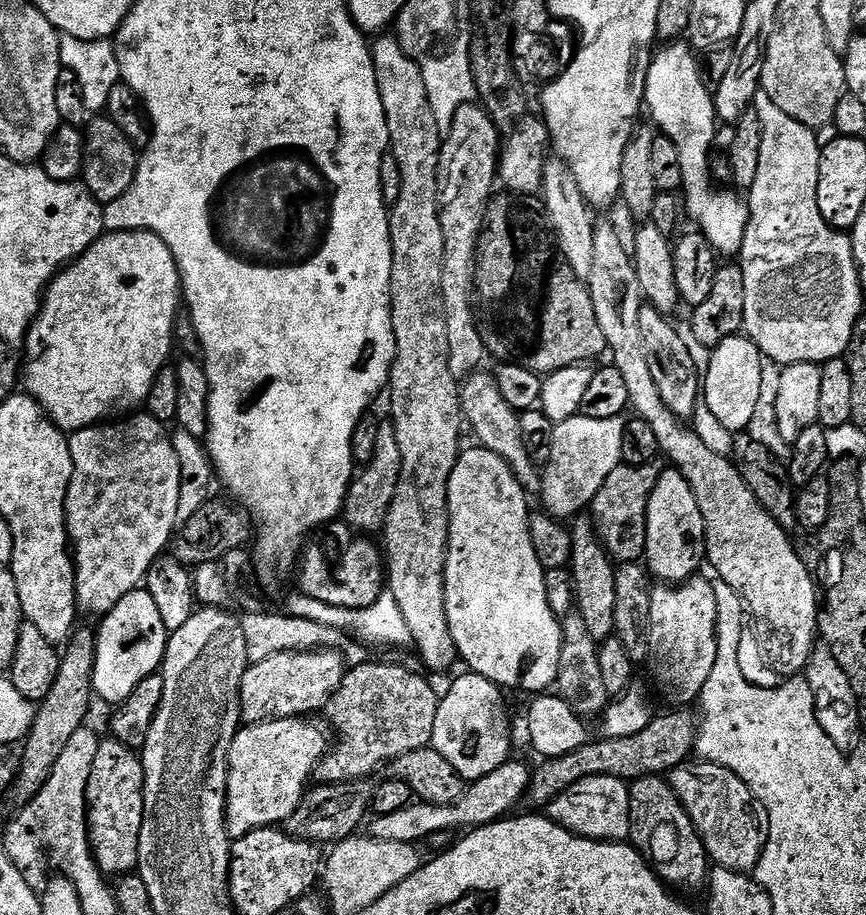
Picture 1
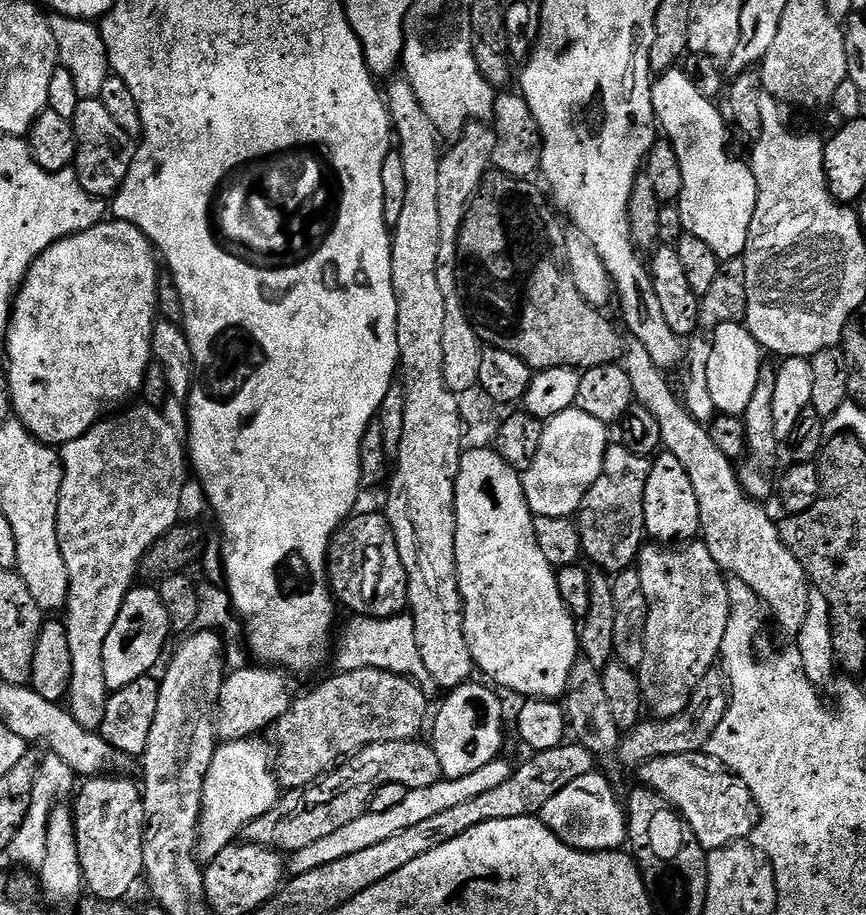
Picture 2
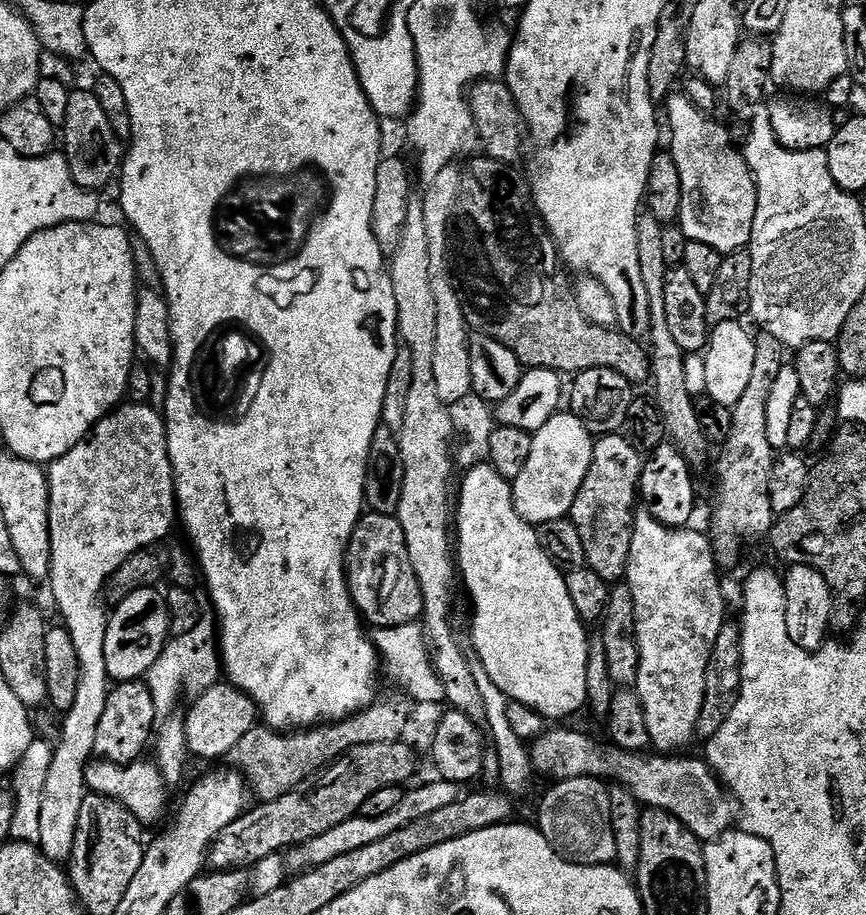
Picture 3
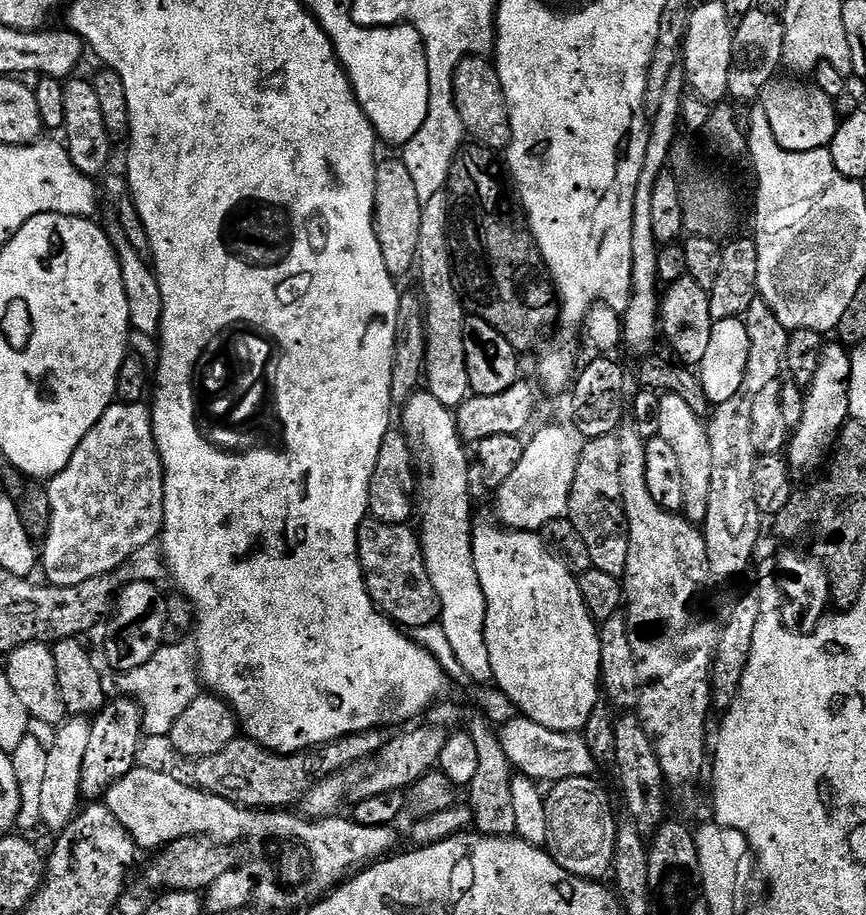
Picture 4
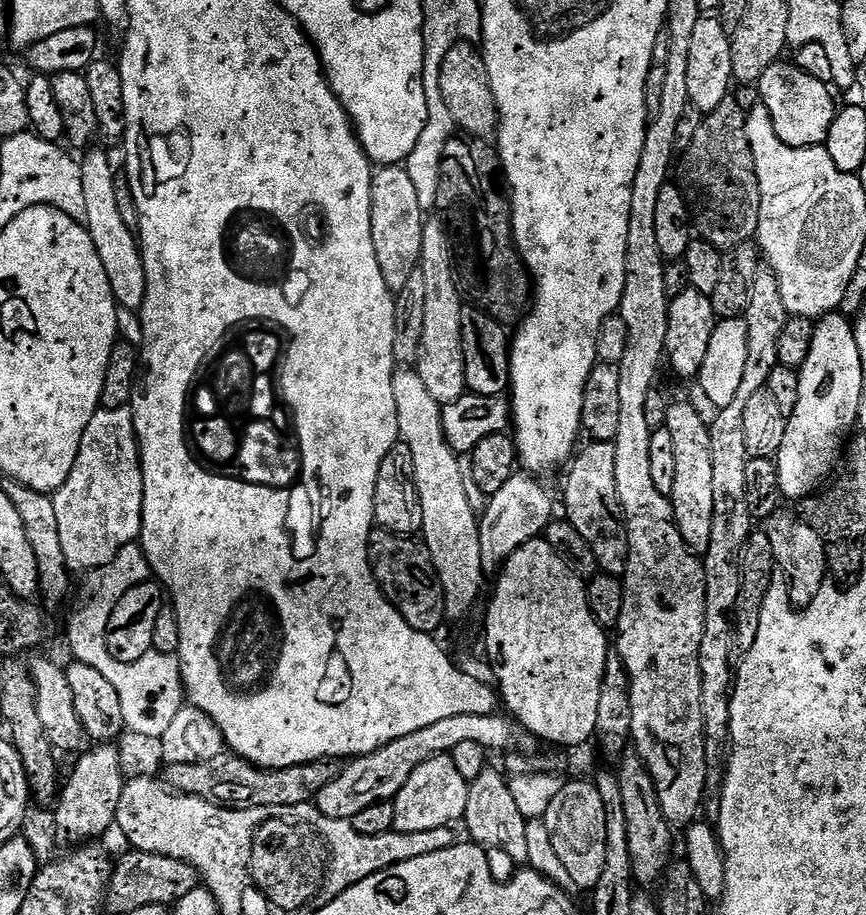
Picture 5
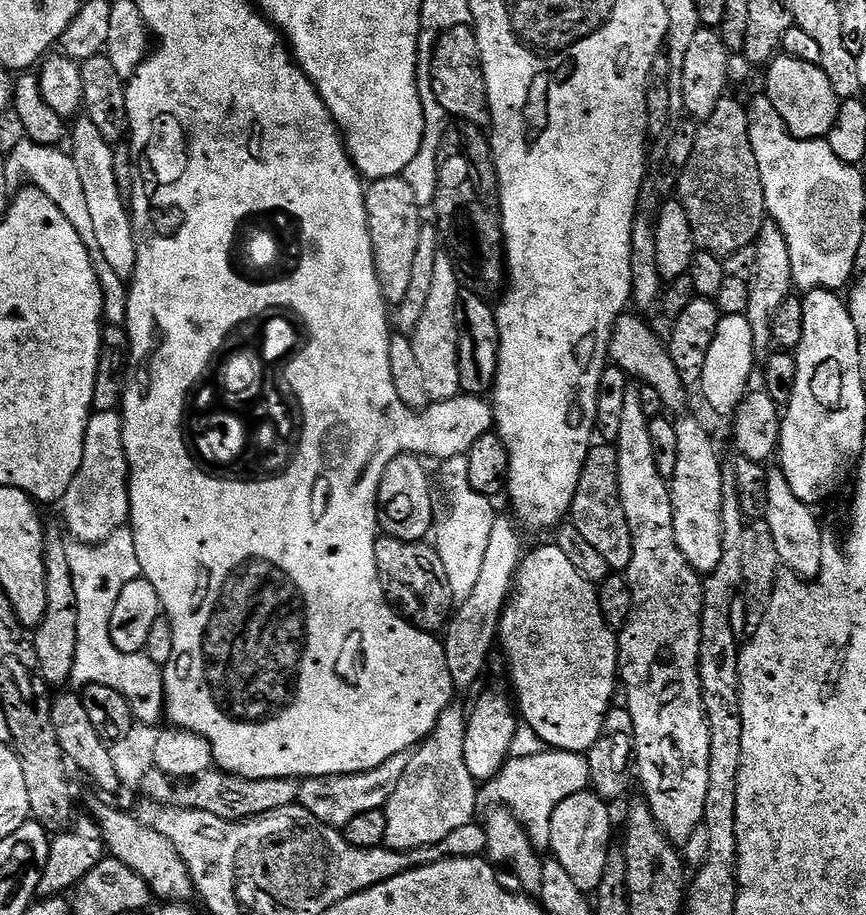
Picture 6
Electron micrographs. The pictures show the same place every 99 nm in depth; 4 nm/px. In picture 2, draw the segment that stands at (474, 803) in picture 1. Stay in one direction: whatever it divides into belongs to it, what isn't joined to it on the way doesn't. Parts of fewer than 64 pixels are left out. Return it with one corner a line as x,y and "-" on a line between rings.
498,758
494,762
487,763
481,769
464,778
452,779
442,778
438,783
430,787
420,787
409,789
402,802
391,807
390,810
376,811
371,810
354,819
353,822
342,826
341,829
334,831
333,834
313,845
304,847
298,852
291,853
290,870
293,875
309,873
310,870
321,868
330,862
340,861
342,858
349,857
350,854
356,854
359,850
369,849
370,846
377,845
378,842
384,842
402,830
410,829
412,826
418,826
421,822
426,822
429,818
434,818
437,814
442,814
451,807
462,806
471,798
476,798
481,794
486,794
490,790
509,780
513,773
513,767
504,761
504,758

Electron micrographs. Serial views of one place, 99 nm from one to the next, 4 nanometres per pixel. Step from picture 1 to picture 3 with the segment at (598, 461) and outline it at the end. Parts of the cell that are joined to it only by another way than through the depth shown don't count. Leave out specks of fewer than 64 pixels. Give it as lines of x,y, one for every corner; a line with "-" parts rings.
561,410
538,429
532,437
529,461
522,474
511,481
514,506
526,523
539,526
546,522
563,520
574,506
578,490
592,465
594,437
571,410

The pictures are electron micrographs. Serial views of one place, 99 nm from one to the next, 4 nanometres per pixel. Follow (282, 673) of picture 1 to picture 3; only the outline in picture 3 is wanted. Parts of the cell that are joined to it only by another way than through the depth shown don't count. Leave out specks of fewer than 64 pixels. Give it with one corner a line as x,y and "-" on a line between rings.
221,682
214,685
210,690
199,693
195,697
196,700
192,704
192,710
188,716
183,719
184,729
186,730
186,742
188,743
189,753
193,757
196,756
200,760
216,760
227,757
230,750
234,750
234,746
238,746
238,742
242,742
242,738
246,738
246,734
250,734
252,728
257,727
258,713
256,704
242,690
233,688
227,682

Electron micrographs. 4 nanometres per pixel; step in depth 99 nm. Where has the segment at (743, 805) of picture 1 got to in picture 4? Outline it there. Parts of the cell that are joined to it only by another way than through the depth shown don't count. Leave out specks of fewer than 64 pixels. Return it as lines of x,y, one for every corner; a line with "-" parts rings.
527,718
511,720
499,729
498,737
506,758
519,775
530,778
544,786
560,784
570,778
591,777
598,768
590,754
583,735
567,732
551,732

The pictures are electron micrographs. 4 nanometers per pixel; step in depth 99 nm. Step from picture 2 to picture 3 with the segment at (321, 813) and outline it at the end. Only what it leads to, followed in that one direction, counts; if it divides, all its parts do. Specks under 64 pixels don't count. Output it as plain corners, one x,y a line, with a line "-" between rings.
378,742
352,748
324,770
328,772
321,776
319,773
307,786
287,792
277,800
257,803
256,809
253,807
230,822
208,849
207,863
217,872
251,870
262,859
283,853
291,844
307,845
308,841
355,817
370,794
383,788
407,785
407,780
416,772
416,760
415,750
401,742

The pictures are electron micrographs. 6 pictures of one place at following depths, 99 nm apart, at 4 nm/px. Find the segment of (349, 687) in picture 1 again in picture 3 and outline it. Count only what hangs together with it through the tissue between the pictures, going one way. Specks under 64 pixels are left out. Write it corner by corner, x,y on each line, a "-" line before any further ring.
380,698
356,716
317,727
314,734
308,730
285,734
267,726
257,726
250,730
250,734
246,734
246,738
242,738
242,742
238,742
238,746
234,746
234,750
228,752
226,760
244,777
257,801
277,800
313,779
314,772
308,769
308,752
312,756
320,755
325,765
331,766
352,748
378,742
397,743
406,729
409,713
409,705
404,705
402,701

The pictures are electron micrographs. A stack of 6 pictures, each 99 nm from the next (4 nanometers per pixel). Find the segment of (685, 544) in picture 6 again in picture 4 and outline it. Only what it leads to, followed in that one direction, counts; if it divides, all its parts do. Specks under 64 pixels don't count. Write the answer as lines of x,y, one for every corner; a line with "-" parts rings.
671,394
660,396
658,406
660,437
673,448
675,456
678,457
678,467
682,474
682,502
684,507
682,515
689,524
693,526
703,525
708,509
710,498
710,474
712,463
710,462
710,438
705,421
682,398

